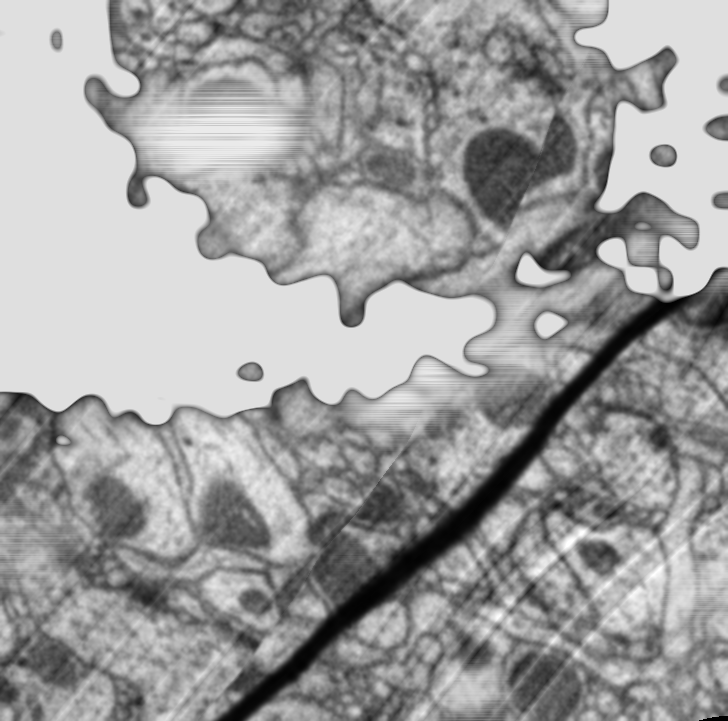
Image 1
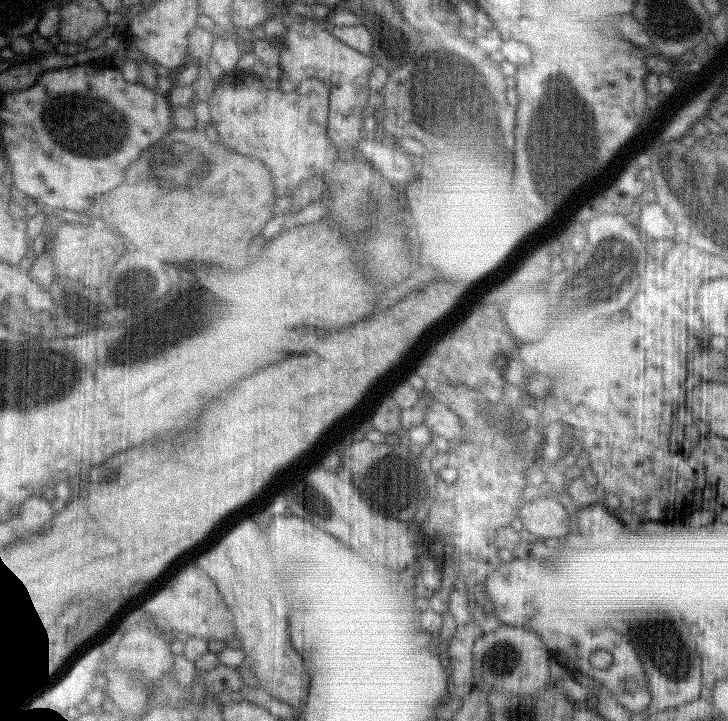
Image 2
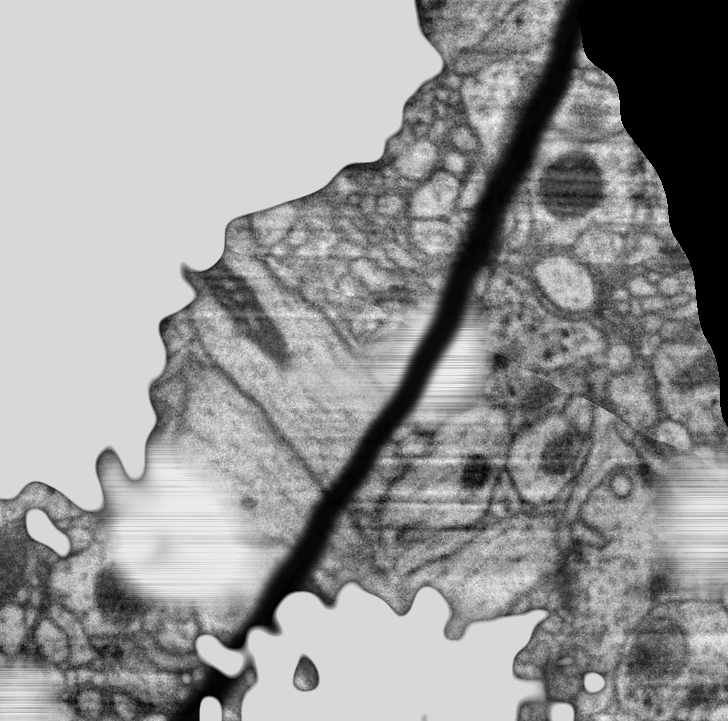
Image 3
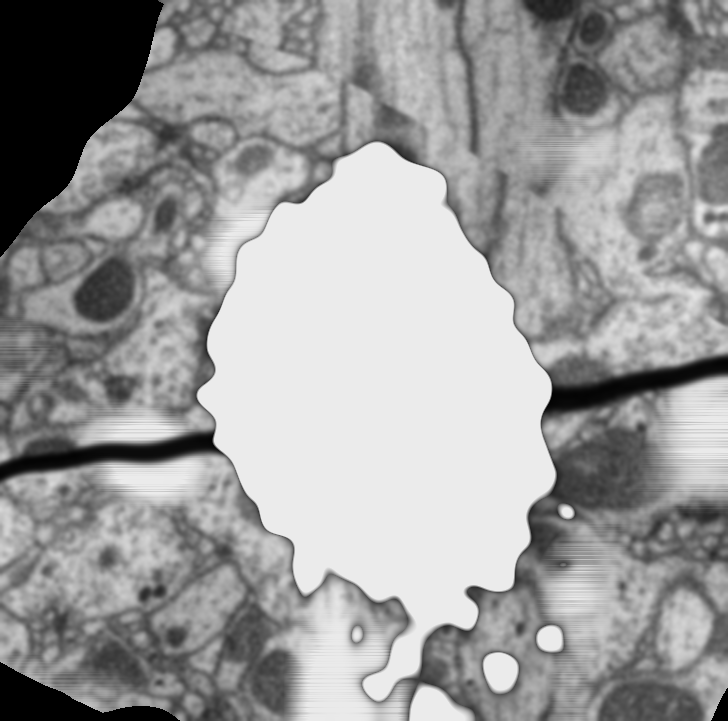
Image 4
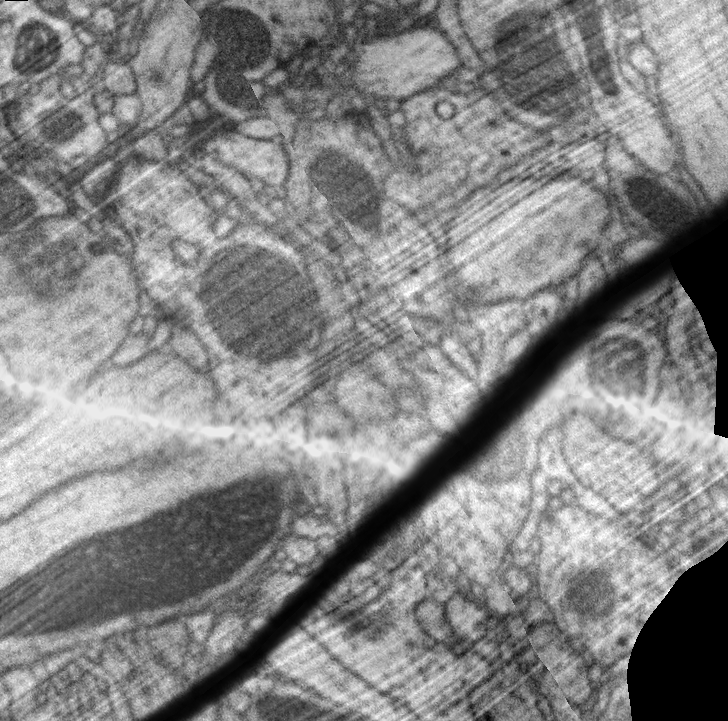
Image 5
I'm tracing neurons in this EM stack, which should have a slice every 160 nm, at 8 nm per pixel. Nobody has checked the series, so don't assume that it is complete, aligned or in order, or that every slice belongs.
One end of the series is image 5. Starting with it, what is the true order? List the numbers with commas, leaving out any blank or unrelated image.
5, 4, 2, 3, 1

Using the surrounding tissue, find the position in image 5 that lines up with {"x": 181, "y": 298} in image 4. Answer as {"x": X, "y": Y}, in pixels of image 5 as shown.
{"x": 327, "y": 667}

